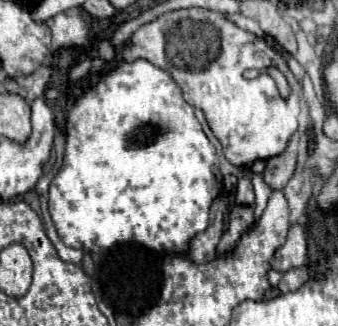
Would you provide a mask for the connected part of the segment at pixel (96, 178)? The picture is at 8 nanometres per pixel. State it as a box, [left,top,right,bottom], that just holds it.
[49,59,223,255]

